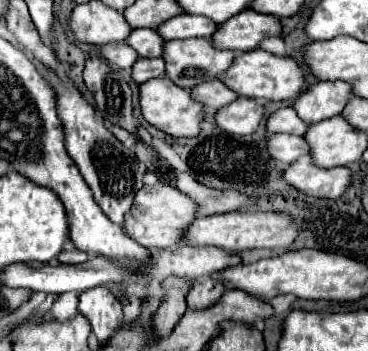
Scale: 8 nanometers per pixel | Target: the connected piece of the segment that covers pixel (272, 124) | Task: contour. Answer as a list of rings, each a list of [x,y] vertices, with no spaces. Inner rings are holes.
[[[292,107],[278,109],[274,115],[270,115],[266,123],[268,133],[292,133],[304,137],[308,131],[308,123],[298,117],[298,113]]]

